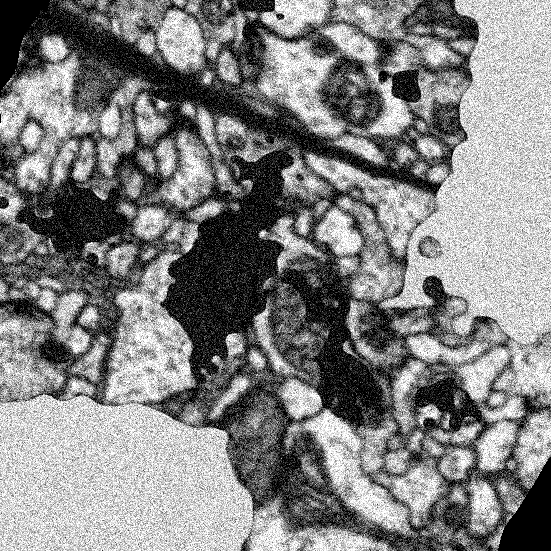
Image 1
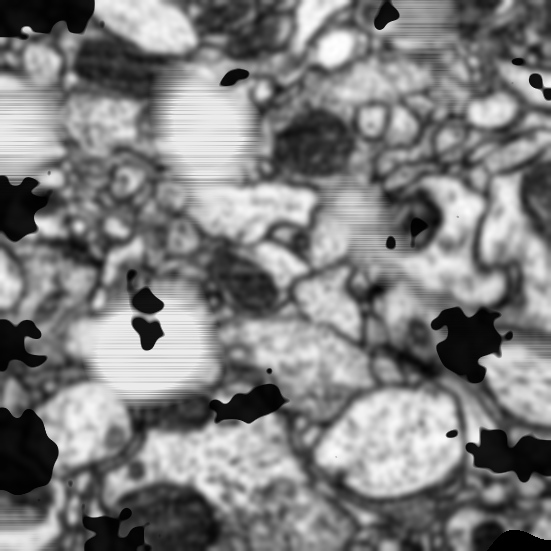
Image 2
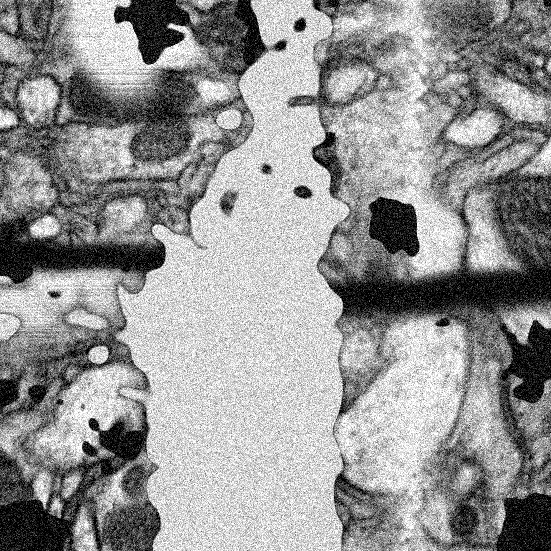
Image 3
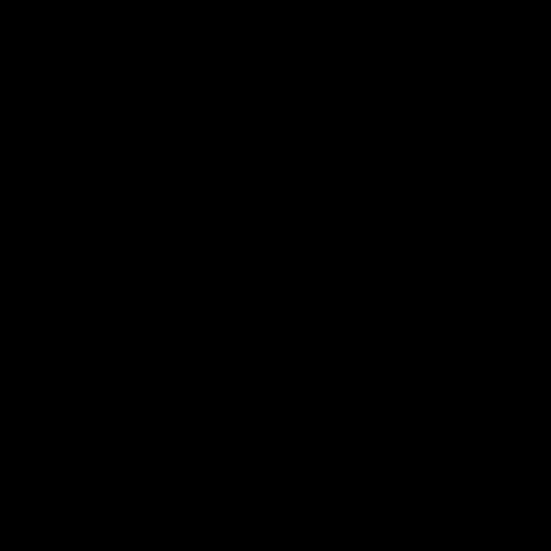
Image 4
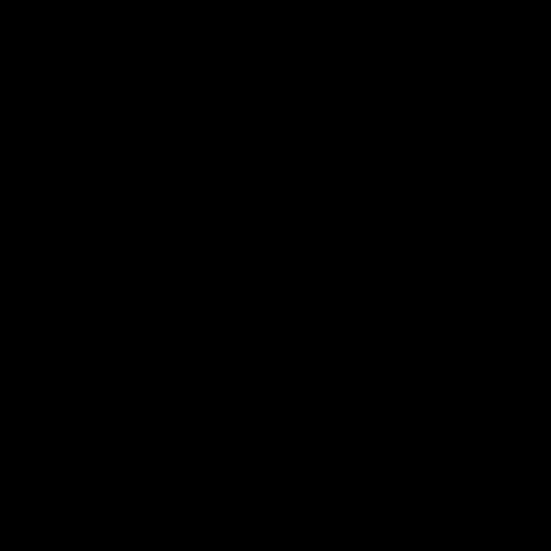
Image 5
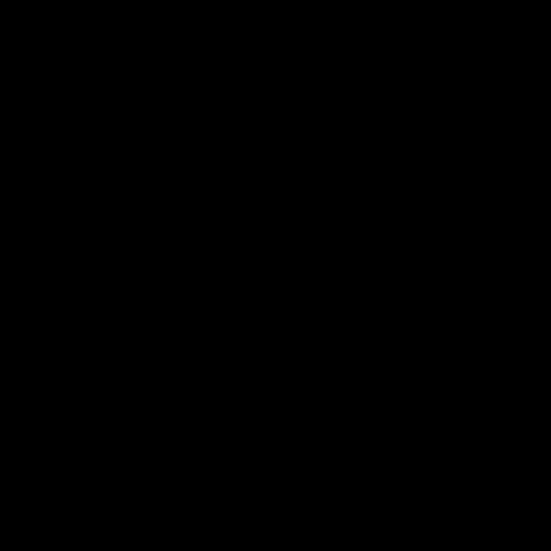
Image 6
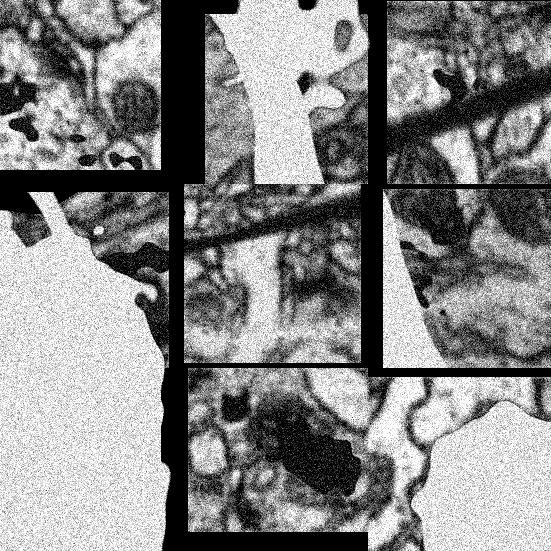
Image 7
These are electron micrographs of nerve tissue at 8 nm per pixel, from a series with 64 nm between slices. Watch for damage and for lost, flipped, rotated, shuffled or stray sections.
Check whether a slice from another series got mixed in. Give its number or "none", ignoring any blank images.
1

